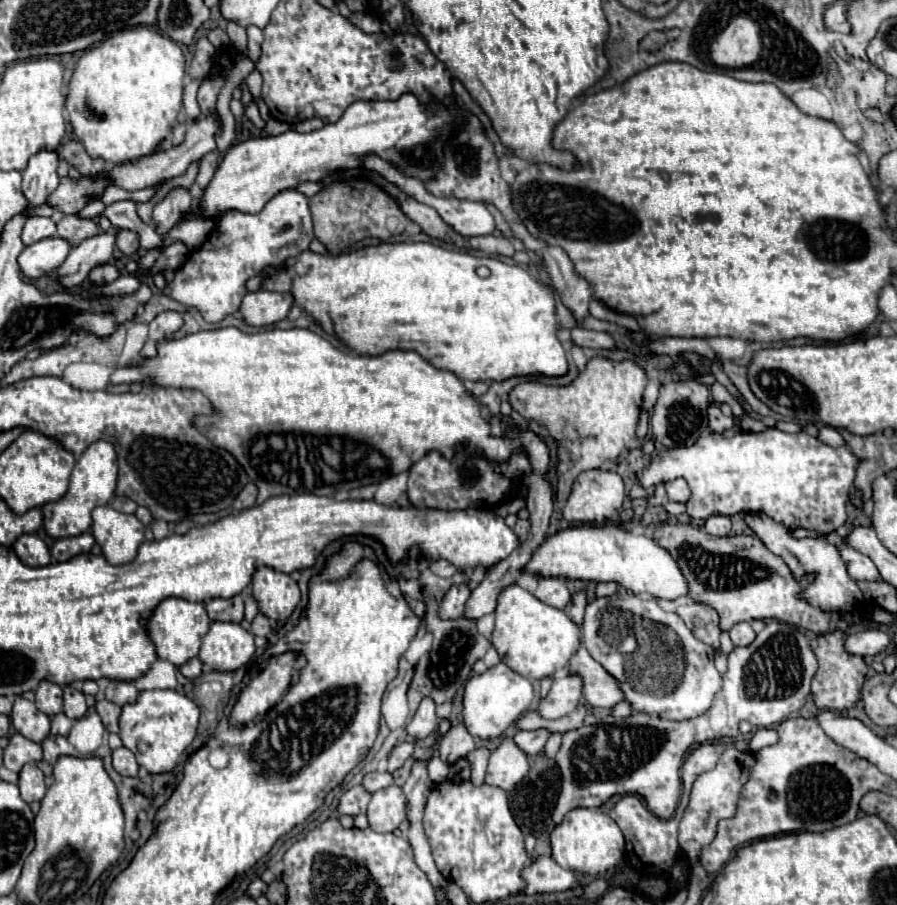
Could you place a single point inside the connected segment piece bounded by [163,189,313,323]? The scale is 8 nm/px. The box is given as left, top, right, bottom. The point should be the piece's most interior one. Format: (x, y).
(243, 245)

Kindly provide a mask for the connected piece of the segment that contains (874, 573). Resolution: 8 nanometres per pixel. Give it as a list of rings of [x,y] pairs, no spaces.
[[[833,533],[831,537],[833,537],[831,543],[835,543],[837,549],[841,551],[843,563],[845,563],[849,575],[851,575],[855,581],[877,581],[877,579],[879,579],[879,571],[877,571],[875,563],[873,563],[867,555],[863,555],[863,553],[859,553],[859,551],[855,551],[853,547],[849,547],[849,545],[843,541],[843,537],[839,537],[839,535],[835,535],[835,533]]]

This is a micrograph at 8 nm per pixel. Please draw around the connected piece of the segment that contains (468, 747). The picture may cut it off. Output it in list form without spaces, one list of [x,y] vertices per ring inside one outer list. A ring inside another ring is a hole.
[[[457,723],[449,729],[449,735],[445,735],[445,739],[441,739],[439,753],[441,753],[443,761],[455,763],[457,759],[465,757],[475,747],[477,747],[477,741],[471,737],[465,723]]]

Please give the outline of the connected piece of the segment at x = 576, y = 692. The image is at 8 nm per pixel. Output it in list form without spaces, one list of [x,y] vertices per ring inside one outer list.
[[[569,673],[565,677],[557,677],[553,681],[553,687],[551,687],[547,699],[543,699],[539,703],[539,713],[545,719],[559,719],[559,717],[571,713],[583,697],[581,687],[583,687],[583,683],[581,683],[579,675]]]

